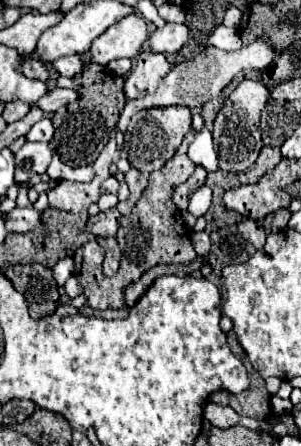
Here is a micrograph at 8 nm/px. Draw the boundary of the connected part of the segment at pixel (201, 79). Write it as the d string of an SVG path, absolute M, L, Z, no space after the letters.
M255 40L249 46L243 46L241 50L235 52L223 52L215 46L207 46L199 56L195 56L193 60L181 62L177 64L161 82L161 86L157 88L155 94L147 94L145 98L137 98L137 100L129 100L123 108L123 114L117 122L117 130L125 132L127 124L131 120L133 114L137 114L139 110L149 110L149 108L163 108L163 106L187 106L187 108L195 108L195 106L203 106L205 102L217 98L221 94L221 90L237 76L237 72L241 70L263 70L267 68L273 58L277 56L277 52L265 44L263 40Z

